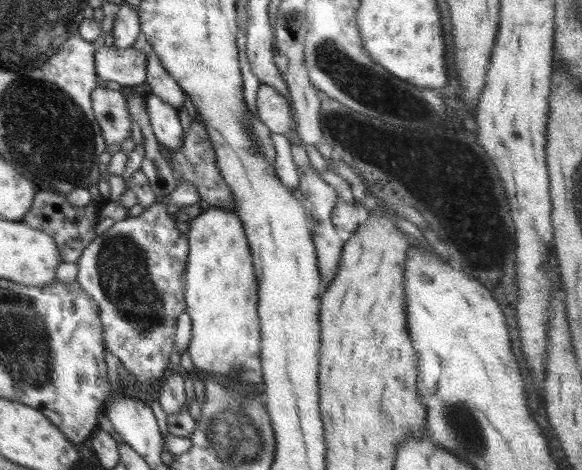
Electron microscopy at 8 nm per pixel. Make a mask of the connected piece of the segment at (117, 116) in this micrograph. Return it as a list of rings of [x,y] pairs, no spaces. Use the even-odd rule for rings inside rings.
[[[98,86],[91,93],[91,100],[104,142],[108,147],[122,144],[130,136],[132,127],[122,91]]]

